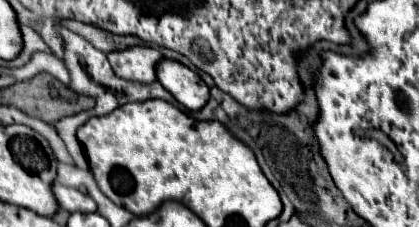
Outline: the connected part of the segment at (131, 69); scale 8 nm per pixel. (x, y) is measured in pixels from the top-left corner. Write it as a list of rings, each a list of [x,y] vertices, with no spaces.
[[[131,47],[127,51],[109,53],[109,63],[117,75],[137,83],[157,81],[157,63],[163,55],[151,47]]]

